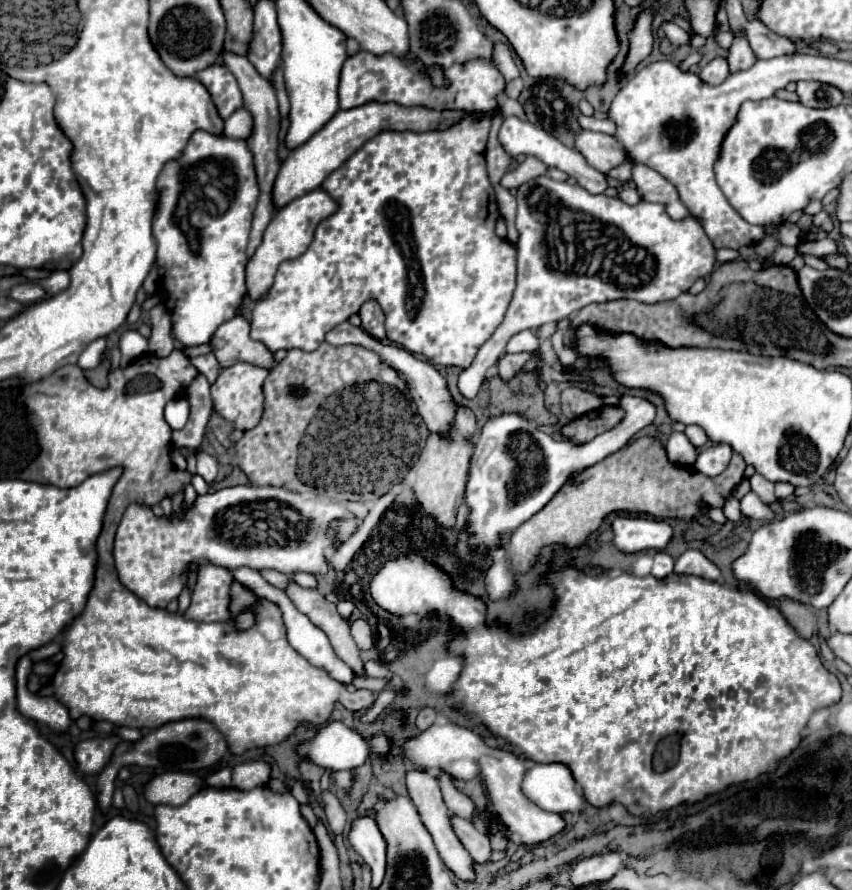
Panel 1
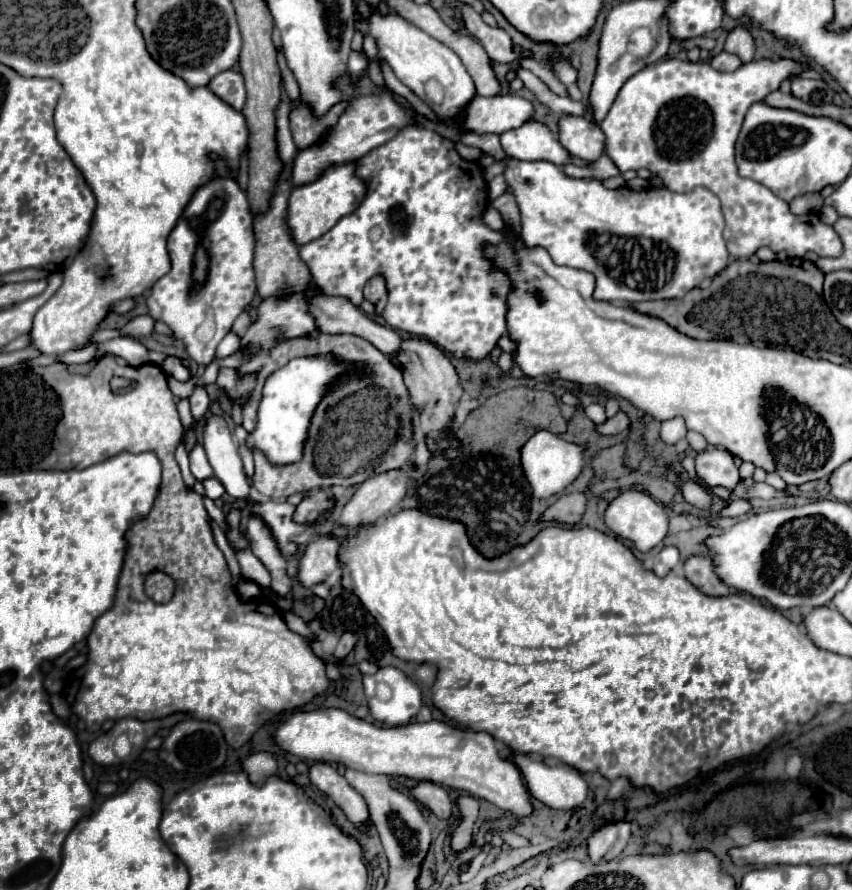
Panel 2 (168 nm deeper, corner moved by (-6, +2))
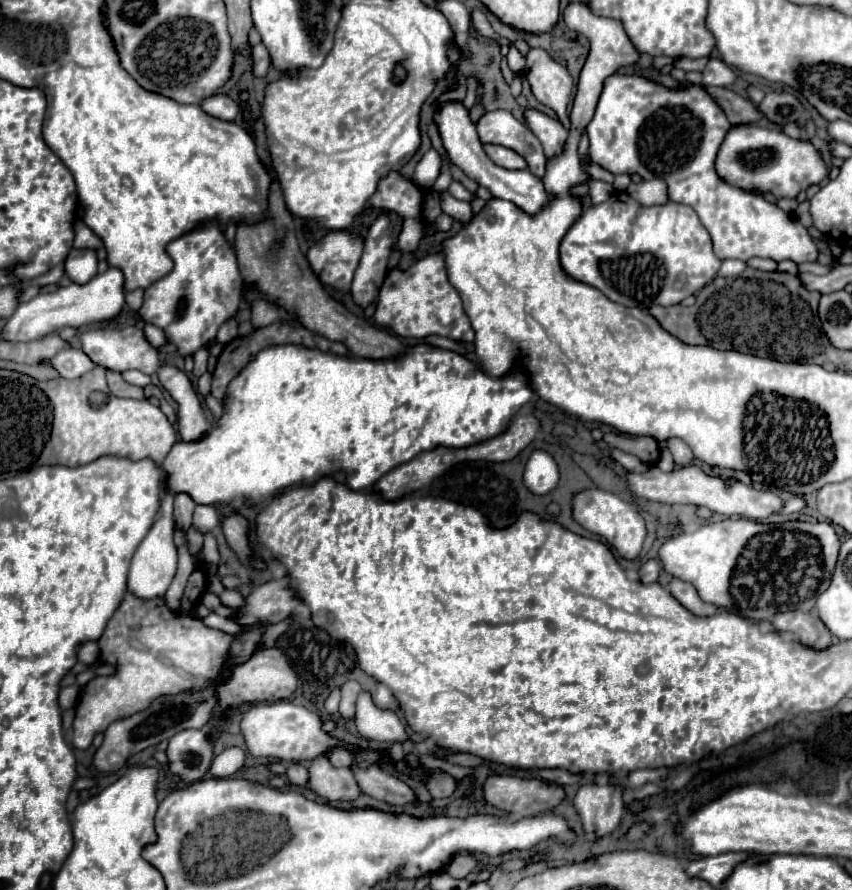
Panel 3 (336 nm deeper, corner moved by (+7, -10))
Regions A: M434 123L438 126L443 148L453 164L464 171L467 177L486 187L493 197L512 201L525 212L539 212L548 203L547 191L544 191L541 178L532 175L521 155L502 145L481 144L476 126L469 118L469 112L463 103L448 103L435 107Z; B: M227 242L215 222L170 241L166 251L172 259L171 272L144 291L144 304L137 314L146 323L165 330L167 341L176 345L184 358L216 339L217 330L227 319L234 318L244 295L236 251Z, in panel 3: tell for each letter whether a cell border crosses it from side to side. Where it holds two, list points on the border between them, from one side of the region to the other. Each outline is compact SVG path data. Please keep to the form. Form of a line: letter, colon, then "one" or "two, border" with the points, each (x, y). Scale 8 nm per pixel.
A: two, border (482, 144), (484, 154), (492, 162), (510, 169), (526, 168)
B: one

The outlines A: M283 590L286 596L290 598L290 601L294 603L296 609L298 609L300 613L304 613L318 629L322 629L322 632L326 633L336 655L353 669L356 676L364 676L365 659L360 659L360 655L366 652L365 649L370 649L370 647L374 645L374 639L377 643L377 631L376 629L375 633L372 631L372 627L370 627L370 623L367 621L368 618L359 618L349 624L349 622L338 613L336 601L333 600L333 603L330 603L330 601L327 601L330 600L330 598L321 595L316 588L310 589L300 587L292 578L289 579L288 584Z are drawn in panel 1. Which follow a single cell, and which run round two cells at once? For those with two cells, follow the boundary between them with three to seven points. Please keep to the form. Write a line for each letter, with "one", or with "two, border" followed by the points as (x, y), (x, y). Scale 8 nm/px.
A: two, border (351, 624), (351, 636), (362, 652)

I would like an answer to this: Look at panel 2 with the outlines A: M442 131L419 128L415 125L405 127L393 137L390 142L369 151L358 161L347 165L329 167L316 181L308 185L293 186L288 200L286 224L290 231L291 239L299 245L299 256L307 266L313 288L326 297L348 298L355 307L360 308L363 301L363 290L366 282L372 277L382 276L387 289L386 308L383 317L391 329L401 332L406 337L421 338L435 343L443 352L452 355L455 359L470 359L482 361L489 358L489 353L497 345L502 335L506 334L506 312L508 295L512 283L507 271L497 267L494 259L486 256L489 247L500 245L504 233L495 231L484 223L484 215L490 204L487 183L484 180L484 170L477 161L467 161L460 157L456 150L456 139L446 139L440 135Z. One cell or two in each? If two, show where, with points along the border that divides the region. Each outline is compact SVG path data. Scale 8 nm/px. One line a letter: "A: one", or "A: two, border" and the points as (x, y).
A: two, border (355, 162), (354, 172), (366, 188), (359, 204), (318, 238), (299, 246)

